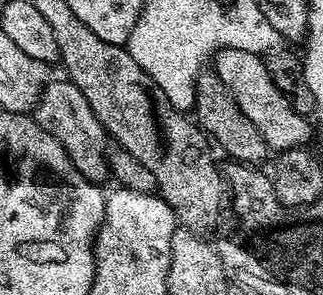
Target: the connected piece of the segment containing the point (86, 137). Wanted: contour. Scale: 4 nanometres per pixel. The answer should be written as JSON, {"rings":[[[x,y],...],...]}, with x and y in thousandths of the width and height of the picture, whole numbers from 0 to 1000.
{"rings":[[[155,271],[108,359],[108,407],[121,431],[133,431],[133,444],[183,471],[195,512],[207,512],[220,553],[232,553],[245,593],[257,593],[272,614],[303,620],[322,617],[322,600],[341,597],[325,434],[307,417],[294,376],[282,376],[282,349],[269,349],[269,322],[257,322],[257,308],[245,308],[245,295],[223,275]]]}

